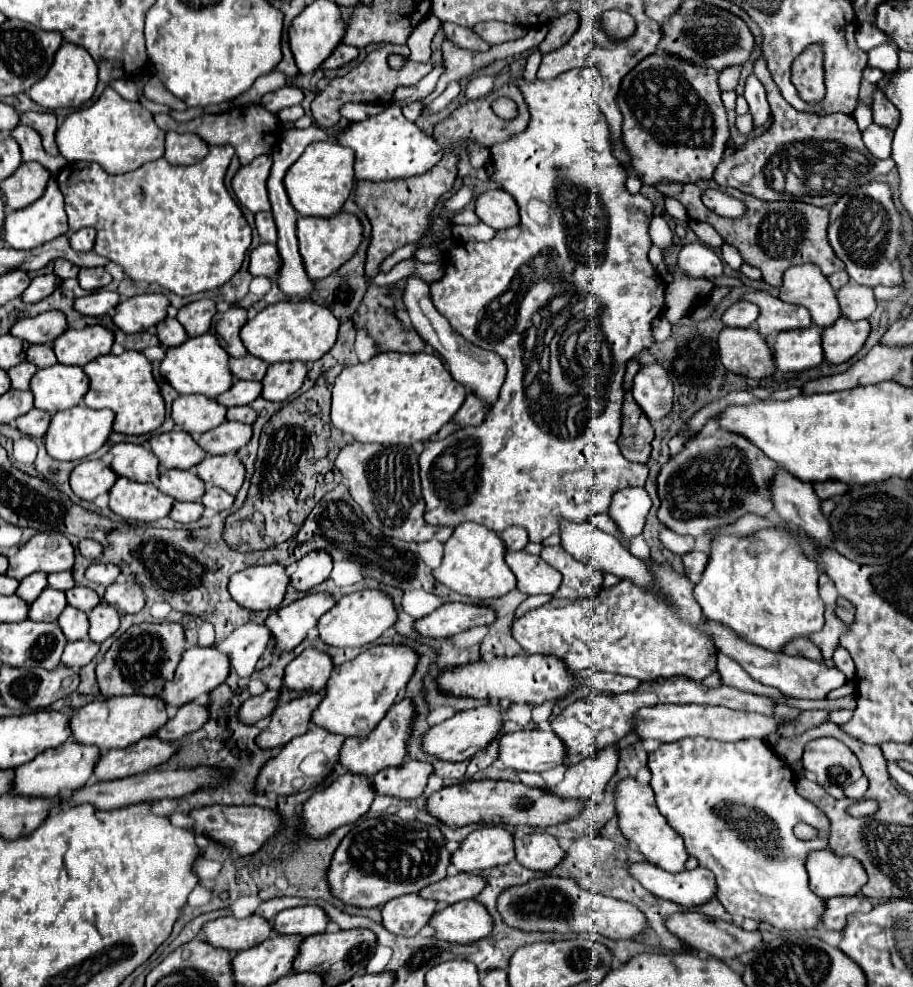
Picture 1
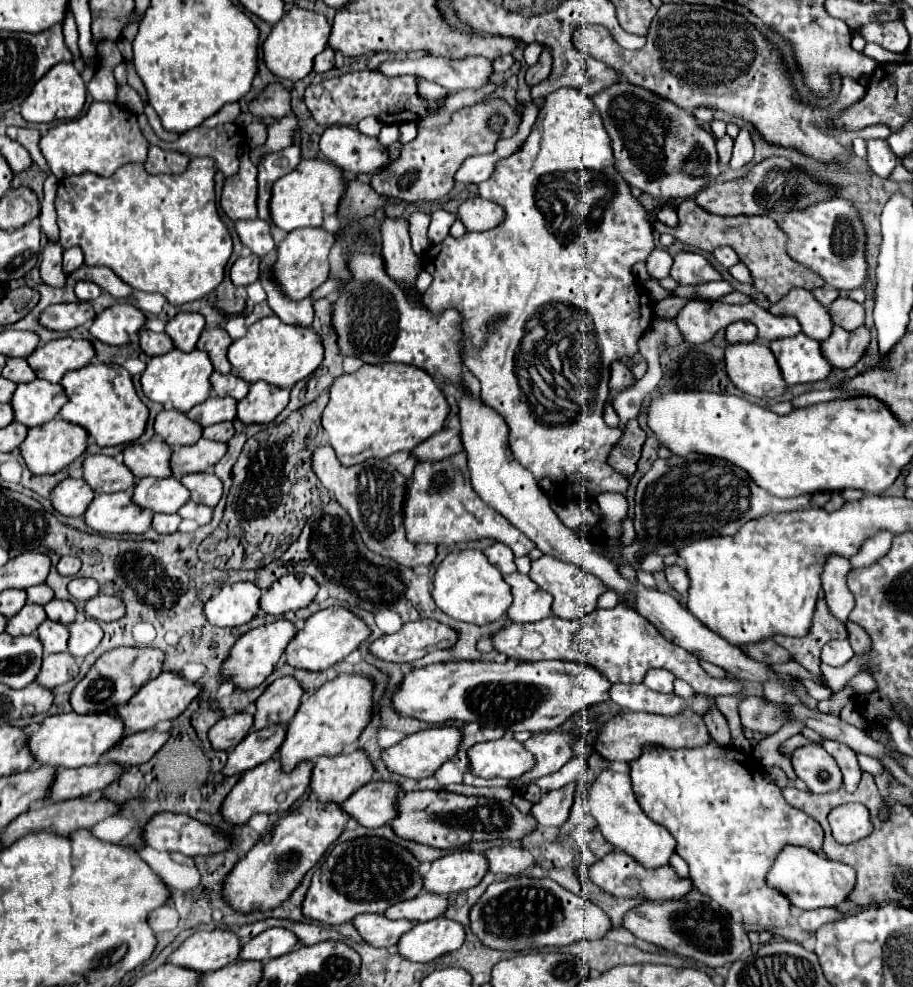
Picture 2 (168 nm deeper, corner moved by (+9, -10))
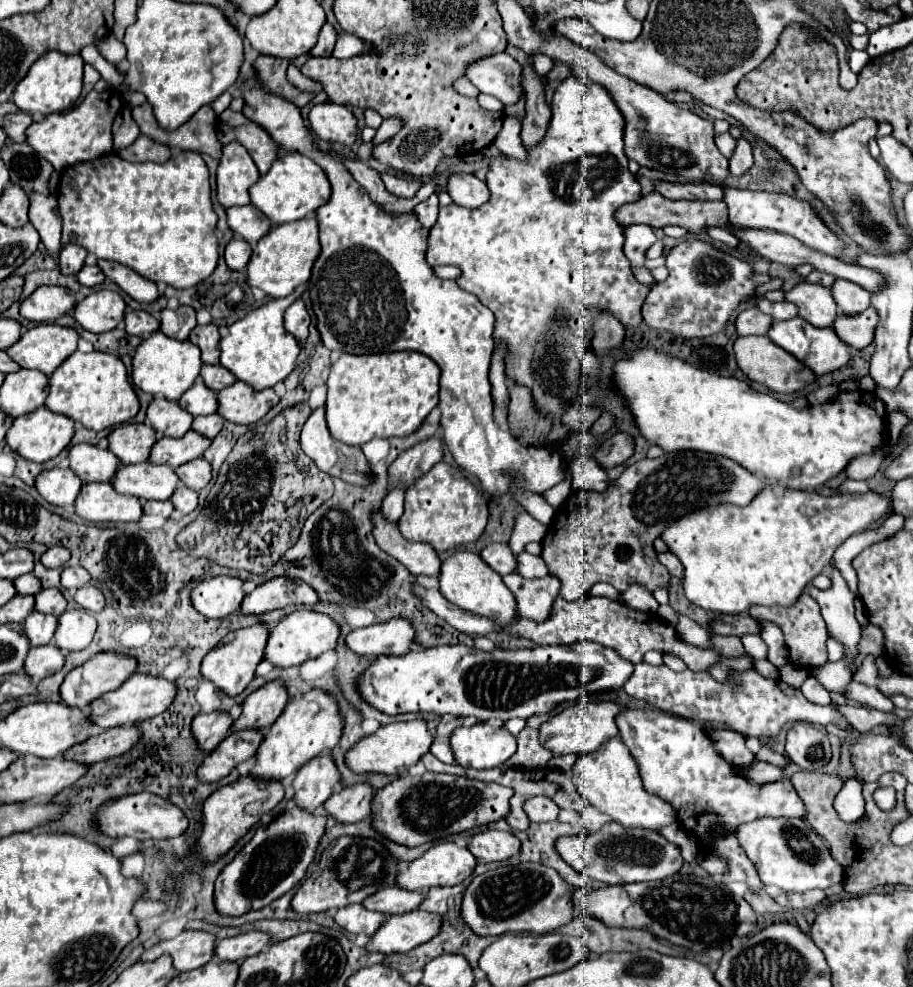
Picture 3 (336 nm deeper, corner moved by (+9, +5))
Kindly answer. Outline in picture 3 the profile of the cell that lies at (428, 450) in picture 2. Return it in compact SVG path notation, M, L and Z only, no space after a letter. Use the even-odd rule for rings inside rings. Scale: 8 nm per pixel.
M438 435L428 437L396 457L396 461L390 465L390 477L394 483L404 481L406 485L410 485L416 477L426 473L442 457L442 439Z

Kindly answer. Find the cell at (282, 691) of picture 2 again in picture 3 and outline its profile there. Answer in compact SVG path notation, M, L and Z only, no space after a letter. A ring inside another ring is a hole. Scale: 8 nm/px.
M274 679L256 689L242 703L242 715L234 721L232 731L270 729L288 703L288 689L282 679Z

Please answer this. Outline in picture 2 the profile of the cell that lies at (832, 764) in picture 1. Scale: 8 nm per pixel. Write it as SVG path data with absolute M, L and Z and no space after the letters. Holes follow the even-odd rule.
M806 744L802 748L796 748L790 760L796 776L804 780L814 794L834 792L842 786L840 768L822 746Z

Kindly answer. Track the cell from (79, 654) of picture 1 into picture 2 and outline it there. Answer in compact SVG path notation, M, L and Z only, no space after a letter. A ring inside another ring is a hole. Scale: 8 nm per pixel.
M68 652L48 654L42 660L42 668L38 672L36 682L42 684L44 688L52 690L52 688L76 678L76 674L78 674L78 660L74 656L70 656Z

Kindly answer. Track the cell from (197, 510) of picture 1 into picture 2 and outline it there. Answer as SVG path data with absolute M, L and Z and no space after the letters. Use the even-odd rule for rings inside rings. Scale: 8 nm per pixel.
M154 514L152 518L152 528L158 532L158 534L172 534L178 530L178 524L180 524L180 516L178 514Z

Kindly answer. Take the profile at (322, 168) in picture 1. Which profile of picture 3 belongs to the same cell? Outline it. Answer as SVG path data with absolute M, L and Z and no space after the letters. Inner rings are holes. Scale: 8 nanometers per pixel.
M300 153L278 157L270 167L270 171L262 175L250 189L252 205L258 207L274 225L298 221L312 215L318 207L330 201L330 193L332 193L332 187L322 167L310 157L304 157Z

